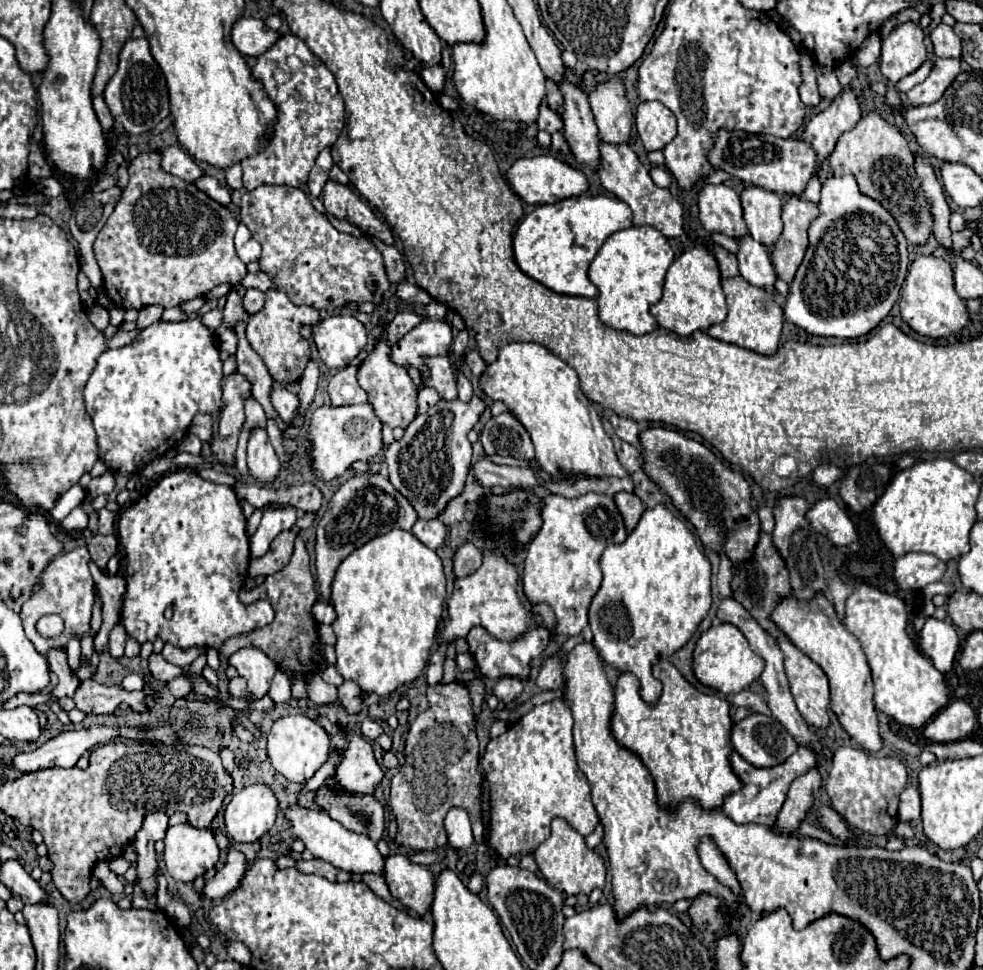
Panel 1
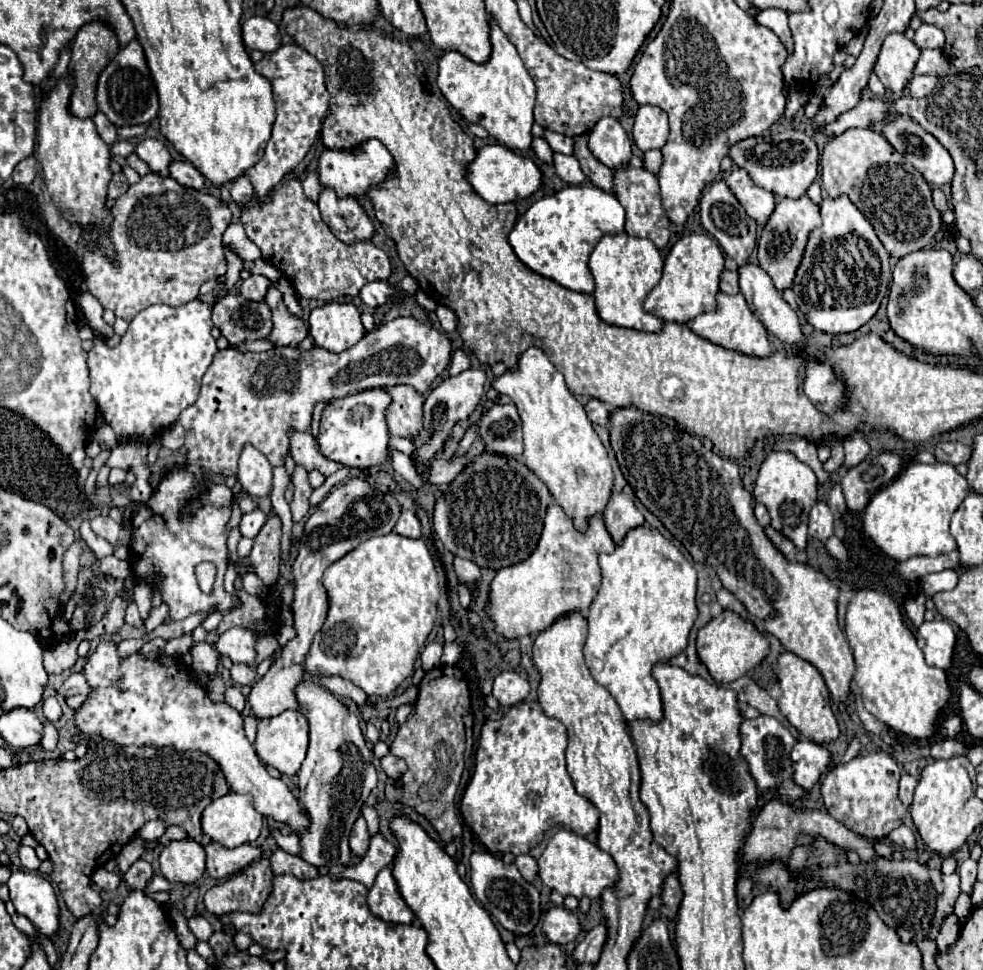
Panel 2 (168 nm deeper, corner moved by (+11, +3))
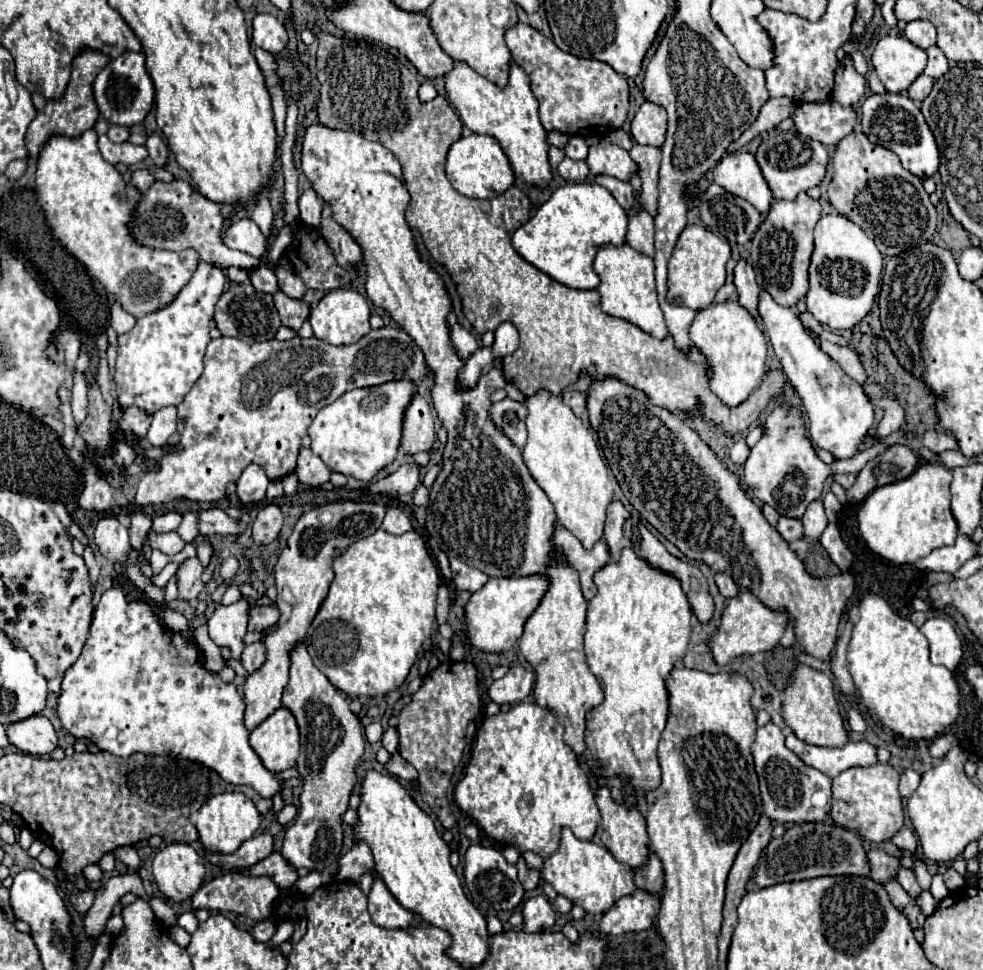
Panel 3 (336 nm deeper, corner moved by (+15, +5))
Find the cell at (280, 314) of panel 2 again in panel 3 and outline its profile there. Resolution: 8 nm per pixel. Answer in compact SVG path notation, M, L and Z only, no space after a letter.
M283 291L275 293L275 305L277 305L277 311L281 313L283 325L295 331L301 329L301 325L309 319L309 313L311 313L309 303L305 303L303 299L291 299Z

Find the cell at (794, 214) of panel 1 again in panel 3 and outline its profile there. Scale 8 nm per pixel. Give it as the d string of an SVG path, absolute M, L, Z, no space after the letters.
M801 193L795 201L775 201L767 219L759 225L751 241L751 265L757 275L757 283L779 305L793 307L809 291L809 261L813 253L813 229L821 217L819 201Z

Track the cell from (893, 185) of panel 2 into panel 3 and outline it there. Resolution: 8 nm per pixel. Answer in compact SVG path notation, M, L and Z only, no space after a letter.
M853 131L839 141L831 161L833 179L827 187L827 195L833 209L857 223L883 255L893 257L931 241L937 227L937 211L921 179L903 169L893 151L881 149L881 145L869 143L861 131Z

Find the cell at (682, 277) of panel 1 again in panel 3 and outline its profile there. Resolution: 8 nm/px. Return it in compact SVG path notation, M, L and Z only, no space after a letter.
M687 225L679 235L673 255L669 259L669 279L667 279L669 301L691 307L695 311L709 307L717 291L725 283L725 275L727 275L725 265L729 257L731 257L731 247L725 237L717 237L701 225Z

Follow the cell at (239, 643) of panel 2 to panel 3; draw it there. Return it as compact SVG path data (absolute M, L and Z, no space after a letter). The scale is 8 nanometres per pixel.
M241 597L231 605L217 605L217 609L207 621L209 637L219 647L227 645L231 649L233 659L239 661L243 653L243 635L247 633L247 625L249 625L249 609L253 605L265 605L265 603L271 603L271 599L259 597L253 601L253 599Z

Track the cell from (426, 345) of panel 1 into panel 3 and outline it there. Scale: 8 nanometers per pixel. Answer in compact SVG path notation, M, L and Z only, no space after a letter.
M401 327L373 329L357 343L339 347L317 337L303 339L299 335L289 341L273 339L253 345L235 337L219 337L211 339L203 363L205 369L201 377L177 405L177 431L181 435L177 449L167 453L161 459L159 469L149 471L137 487L135 503L141 507L163 505L179 497L199 503L215 503L225 497L227 483L235 483L243 469L251 463L259 465L271 481L279 481L295 471L301 439L321 407L333 403L337 397L355 387L371 387L397 379L419 381L429 373L421 349Z

